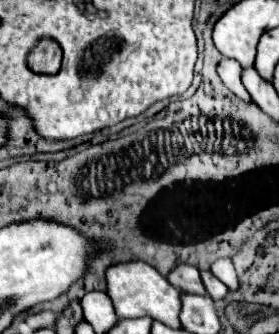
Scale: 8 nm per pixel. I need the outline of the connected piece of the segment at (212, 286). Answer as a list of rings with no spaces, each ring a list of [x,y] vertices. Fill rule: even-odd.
[[[201,272],[201,278],[203,278],[203,284],[205,284],[205,288],[207,288],[207,294],[209,294],[213,300],[223,300],[223,298],[227,296],[229,288],[227,288],[221,280],[217,280],[211,272]]]

